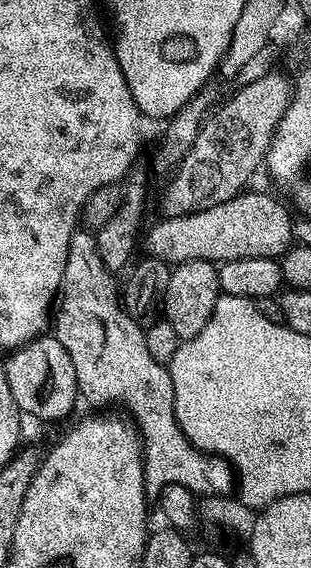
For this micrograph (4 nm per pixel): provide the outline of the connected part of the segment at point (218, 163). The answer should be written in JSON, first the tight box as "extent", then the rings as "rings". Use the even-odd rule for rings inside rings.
{"extent":[163,73,294,217],"rings":[[[278,73],[241,85],[237,94],[204,122],[193,146],[171,175],[172,183],[164,190],[163,213],[167,217],[190,216],[214,208],[214,204],[226,204],[241,194],[256,169],[265,165],[276,126],[294,93],[293,79]]]}

